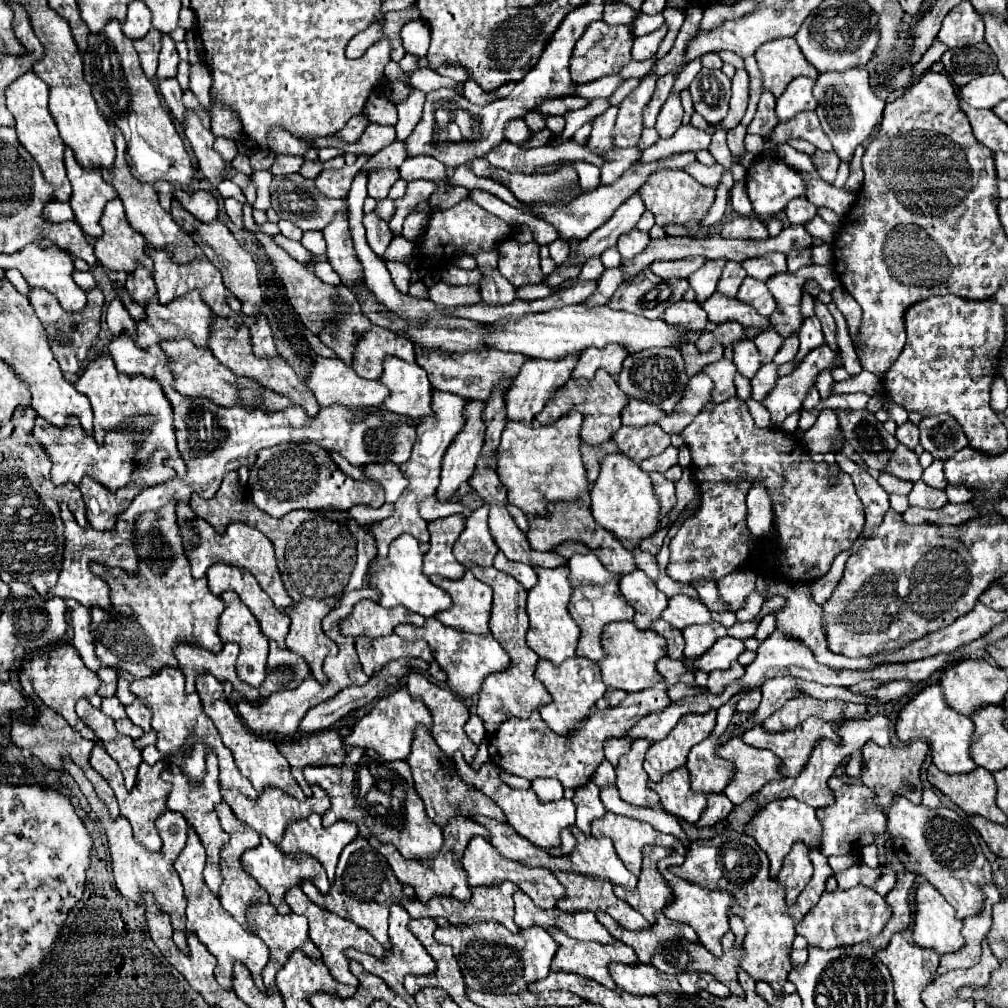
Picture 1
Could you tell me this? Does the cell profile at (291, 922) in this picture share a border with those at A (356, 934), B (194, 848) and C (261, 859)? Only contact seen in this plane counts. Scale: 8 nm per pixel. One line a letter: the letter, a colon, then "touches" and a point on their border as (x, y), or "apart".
A: touches (308, 932)
B: touches (268, 954)
C: touches (278, 911)

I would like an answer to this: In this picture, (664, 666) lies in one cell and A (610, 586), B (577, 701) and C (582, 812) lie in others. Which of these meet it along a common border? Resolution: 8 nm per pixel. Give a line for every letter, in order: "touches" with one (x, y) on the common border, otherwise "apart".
A: apart
B: apart
C: apart

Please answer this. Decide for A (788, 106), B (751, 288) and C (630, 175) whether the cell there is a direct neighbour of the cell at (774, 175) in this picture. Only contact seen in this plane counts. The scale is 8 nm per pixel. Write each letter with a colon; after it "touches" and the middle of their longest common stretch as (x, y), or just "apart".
A: apart
B: apart
C: apart

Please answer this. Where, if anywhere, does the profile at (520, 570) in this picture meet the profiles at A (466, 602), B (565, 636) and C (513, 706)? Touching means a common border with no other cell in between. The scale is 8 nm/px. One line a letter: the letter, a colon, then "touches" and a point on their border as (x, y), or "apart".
A: apart
B: touches (537, 579)
C: touches (512, 576)

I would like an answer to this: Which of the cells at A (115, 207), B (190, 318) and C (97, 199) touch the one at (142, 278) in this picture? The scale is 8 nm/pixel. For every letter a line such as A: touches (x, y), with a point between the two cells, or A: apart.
A: touches (141, 266)
B: touches (149, 299)
C: apart

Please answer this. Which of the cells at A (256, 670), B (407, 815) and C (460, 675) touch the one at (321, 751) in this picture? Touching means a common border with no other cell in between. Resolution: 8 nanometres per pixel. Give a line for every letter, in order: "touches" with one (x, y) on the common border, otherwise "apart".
A: apart
B: touches (322, 765)
C: apart

